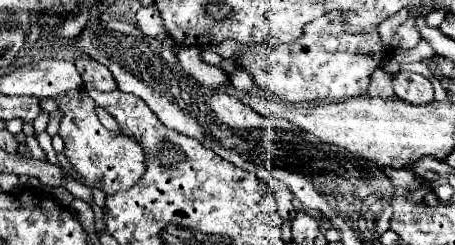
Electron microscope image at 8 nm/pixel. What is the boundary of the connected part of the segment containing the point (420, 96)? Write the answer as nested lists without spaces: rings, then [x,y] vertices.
[[[399,72],[393,78],[395,94],[411,104],[429,104],[433,100],[433,84],[415,72]]]

